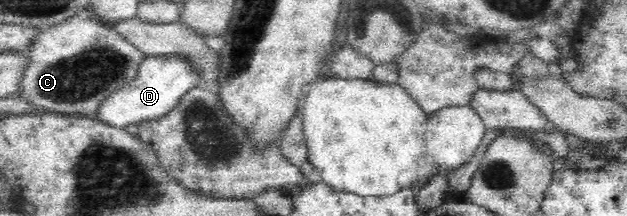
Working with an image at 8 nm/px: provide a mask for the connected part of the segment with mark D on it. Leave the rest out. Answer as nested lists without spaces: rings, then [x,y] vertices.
[[[146,54],[133,80],[125,82],[121,88],[108,94],[91,118],[117,128],[137,125],[143,120],[161,118],[179,102],[179,98],[185,91],[197,85],[199,85],[199,75],[183,59],[173,55],[153,57]]]

